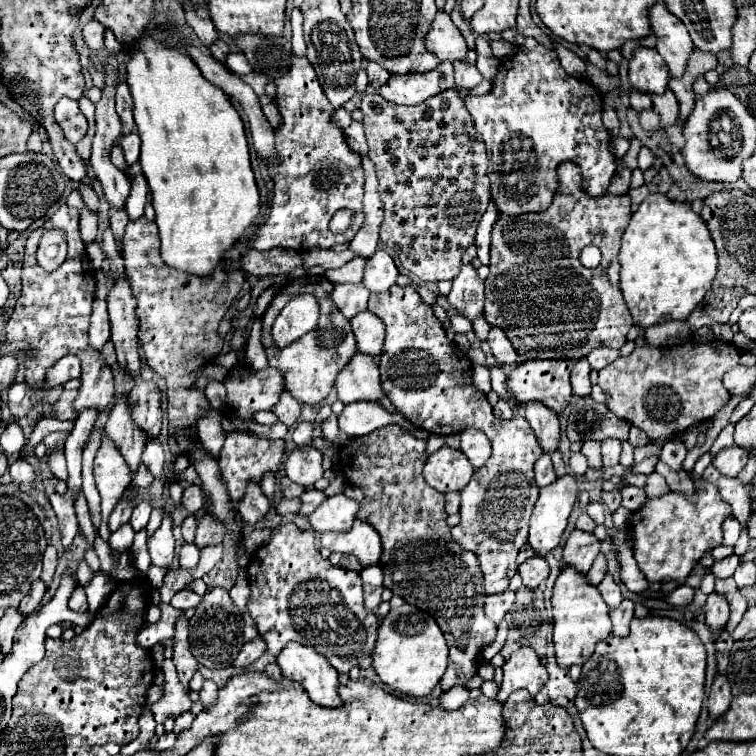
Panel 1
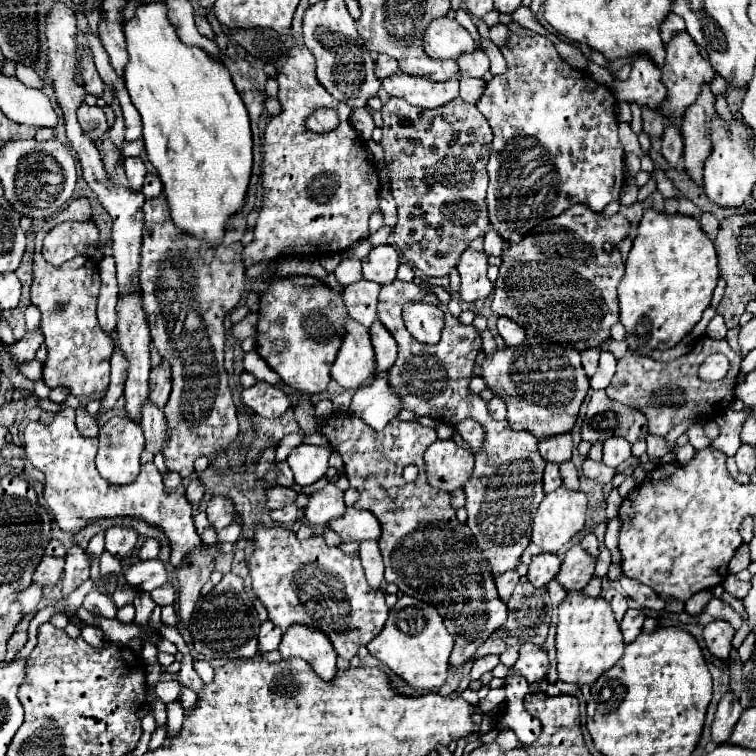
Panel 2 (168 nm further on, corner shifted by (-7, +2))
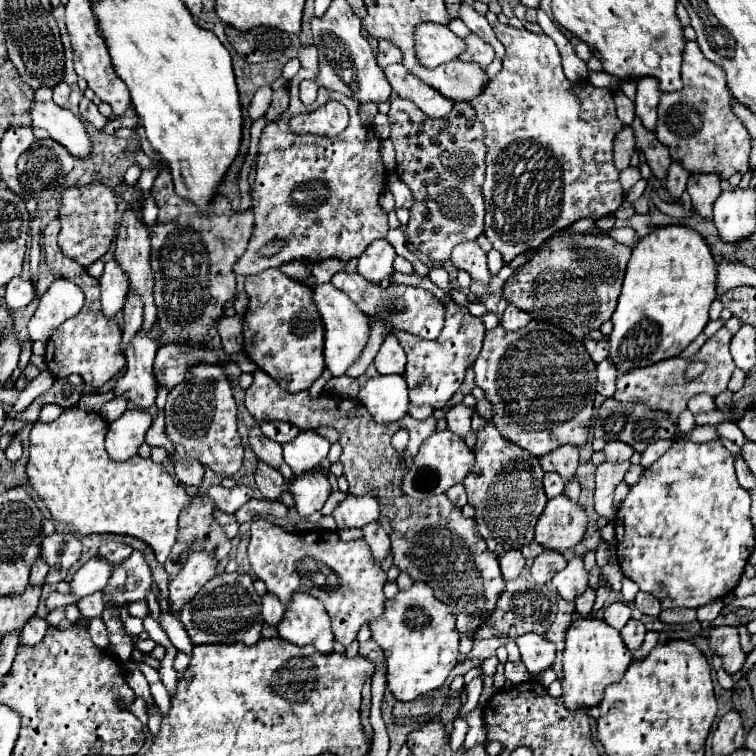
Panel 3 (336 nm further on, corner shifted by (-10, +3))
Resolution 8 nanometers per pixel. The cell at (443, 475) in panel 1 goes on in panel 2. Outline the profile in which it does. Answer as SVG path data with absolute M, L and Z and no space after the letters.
M438 439L424 453L428 483L442 491L462 487L474 469L474 453L458 447L452 439Z

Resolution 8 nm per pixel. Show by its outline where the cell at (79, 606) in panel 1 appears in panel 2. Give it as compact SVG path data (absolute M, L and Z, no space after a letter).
M90 591L86 597L84 597L84 607L96 615L104 615L108 619L116 617L116 605L100 591Z

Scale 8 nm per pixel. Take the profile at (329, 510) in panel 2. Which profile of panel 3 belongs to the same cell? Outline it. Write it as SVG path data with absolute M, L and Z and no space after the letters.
M305 472L293 478L289 490L295 498L295 508L303 518L319 512L331 496L331 484L323 472Z

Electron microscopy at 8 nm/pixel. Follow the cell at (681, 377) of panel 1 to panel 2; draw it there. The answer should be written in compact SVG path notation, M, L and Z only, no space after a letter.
M704 339L704 341L698 341L696 347L688 355L682 355L676 361L662 363L662 365L652 361L650 357L640 357L638 353L626 353L618 361L618 371L612 379L612 383L606 387L606 393L608 393L608 397L612 397L620 403L626 403L626 405L632 405L632 407L640 409L648 417L650 433L664 437L680 421L698 419L698 417L710 417L712 419L722 409L726 409L728 403L732 403L734 389L736 389L736 377L740 373L740 355L738 353L728 349L726 355L728 355L728 361L730 361L730 369L728 369L728 375L724 379L706 383L698 377L700 363L710 353L726 351L726 349L728 349L726 341L716 341L716 339L708 341L708 339Z

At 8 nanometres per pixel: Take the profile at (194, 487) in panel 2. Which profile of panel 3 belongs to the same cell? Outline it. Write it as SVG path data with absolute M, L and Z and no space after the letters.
M181 460L175 464L175 474L177 474L179 482L183 482L187 486L199 486L203 482L205 468L203 468L203 464L199 464L195 460Z

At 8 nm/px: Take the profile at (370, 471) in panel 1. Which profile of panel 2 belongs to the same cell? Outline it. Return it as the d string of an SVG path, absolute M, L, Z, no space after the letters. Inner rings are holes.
M332 411L328 419L318 423L318 431L326 435L332 443L332 449L342 455L350 487L360 493L356 507L372 511L382 525L382 535L378 543L386 565L386 581L396 583L402 593L428 601L438 609L438 613L446 621L448 631L454 637L450 665L464 665L472 659L480 643L484 643L486 637L490 637L490 633L496 631L500 625L504 625L508 609L506 603L502 603L502 599L498 597L488 559L482 555L482 549L478 547L470 529L456 519L456 511L450 507L450 493L432 489L424 477L422 457L424 449L428 449L428 445L438 439L436 429L422 427L418 421L402 421L396 417L386 425L384 431L372 431L360 417L352 417L348 411ZM406 465L416 465L420 471L412 483L406 483L402 477L402 469Z

